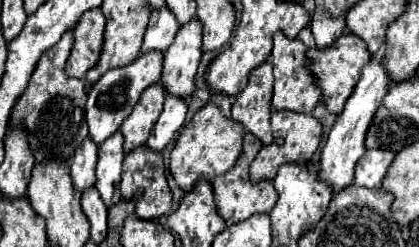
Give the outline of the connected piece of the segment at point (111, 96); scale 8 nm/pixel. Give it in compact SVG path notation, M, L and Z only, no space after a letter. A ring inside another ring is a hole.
M153 51L151 55L141 55L135 59L135 63L129 63L127 67L117 67L115 71L107 71L89 91L87 99L87 125L89 125L89 137L95 145L101 145L107 137L111 137L121 123L131 115L135 103L139 101L139 95L149 85L155 85L159 81L159 71L163 63L163 53Z

